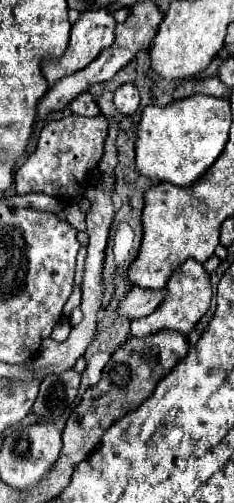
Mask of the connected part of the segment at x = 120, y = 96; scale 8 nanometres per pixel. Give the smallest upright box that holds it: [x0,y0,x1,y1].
[115,83,139,115]

